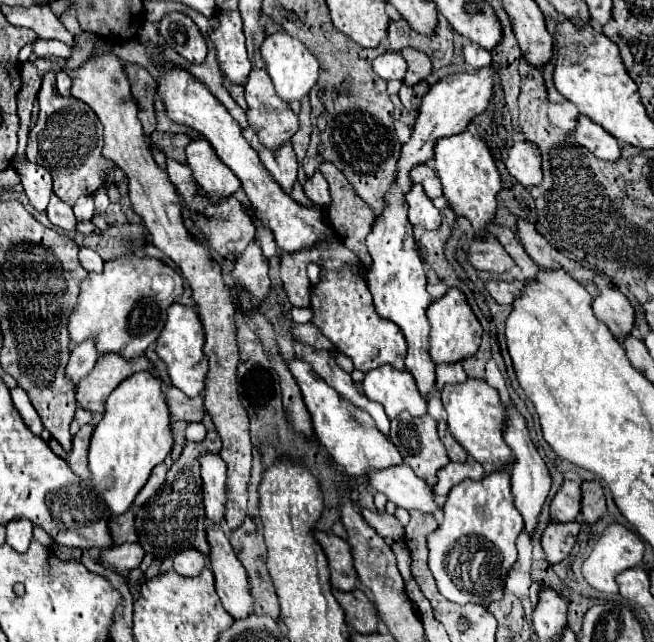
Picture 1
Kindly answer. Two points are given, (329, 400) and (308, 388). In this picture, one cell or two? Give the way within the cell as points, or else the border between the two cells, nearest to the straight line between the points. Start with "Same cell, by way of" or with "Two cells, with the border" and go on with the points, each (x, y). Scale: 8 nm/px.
Same cell, by way of (322, 392)

